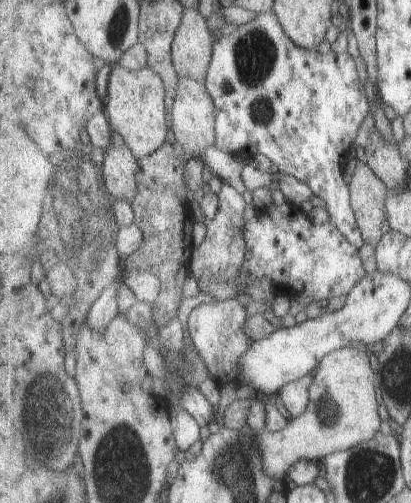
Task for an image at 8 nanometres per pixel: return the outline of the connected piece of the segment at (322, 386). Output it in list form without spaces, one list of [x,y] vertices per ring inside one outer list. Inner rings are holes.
[[[357,344],[334,351],[318,368],[311,389],[312,403],[304,416],[291,419],[289,427],[276,432],[268,428],[258,431],[249,423],[243,427],[248,435],[256,435],[262,455],[265,455],[266,471],[270,475],[285,479],[293,467],[304,459],[323,461],[335,452],[350,450],[371,441],[382,431],[382,396],[370,363],[370,353]]]

